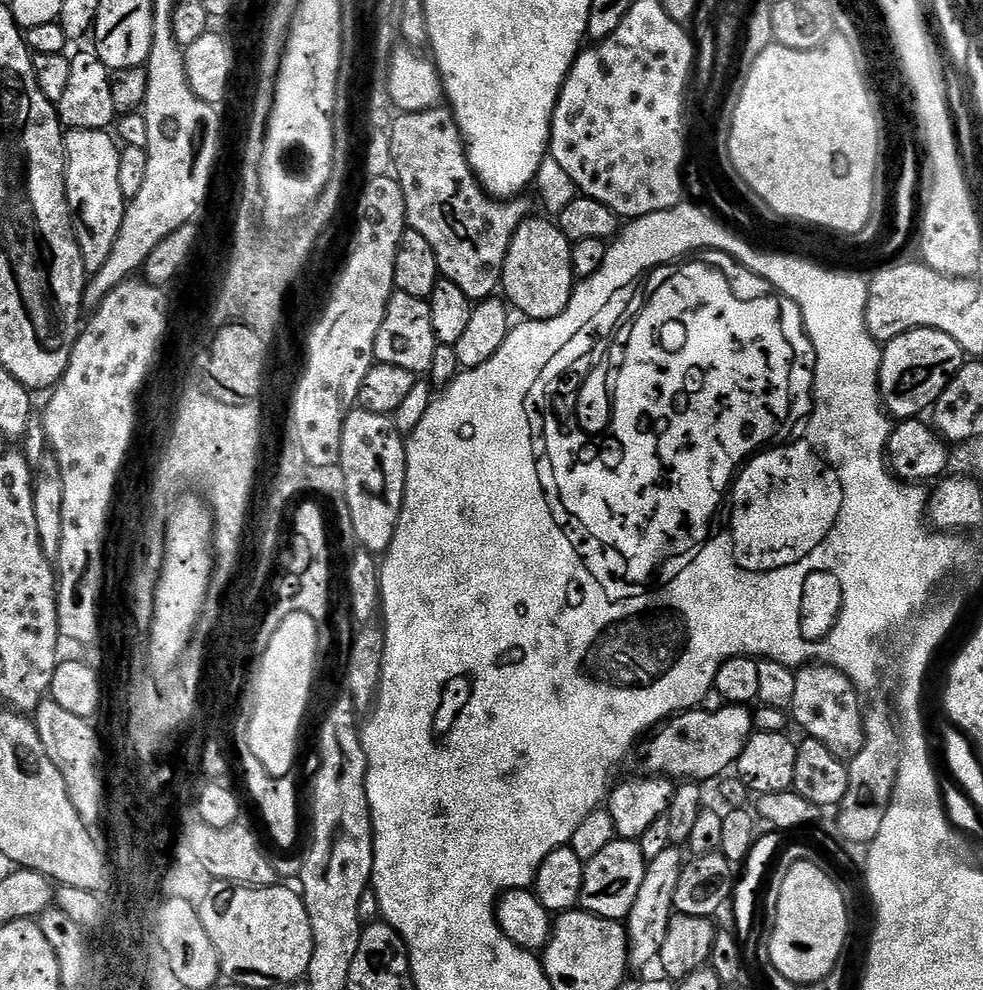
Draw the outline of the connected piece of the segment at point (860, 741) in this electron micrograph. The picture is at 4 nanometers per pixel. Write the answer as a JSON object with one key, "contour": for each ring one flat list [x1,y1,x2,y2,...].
{"contour":[[805,664,796,672,790,716,794,724,804,731,805,737,822,742,830,754,847,762,853,760,864,745,864,712,860,708,860,696,850,678,846,678,846,674,833,664]]}

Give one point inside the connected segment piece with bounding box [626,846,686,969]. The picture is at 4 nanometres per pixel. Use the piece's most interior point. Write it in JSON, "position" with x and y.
{"position":[650,918]}

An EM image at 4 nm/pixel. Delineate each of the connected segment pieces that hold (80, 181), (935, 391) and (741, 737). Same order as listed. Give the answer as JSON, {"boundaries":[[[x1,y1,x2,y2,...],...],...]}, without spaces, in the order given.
{"boundaries":[[[65,131,64,181,68,191,68,209,72,211,72,229,76,231,84,271,88,274,106,266,106,258,110,258,110,250,114,250,114,238,118,238,122,230,126,201,118,187,119,157,120,148,111,131]],[[912,328,888,341,880,357,880,398,884,411,897,421,923,417,965,362,966,353,950,334,942,334,942,330]],[[725,706,717,713,685,710,665,720,655,729,656,737,648,744,648,752,652,755,651,771,661,776,667,776,676,782,705,782,704,780,712,779,715,781,727,773,724,772,727,768,729,771,735,765,736,759,742,754,753,731,753,713,744,706]]]}

